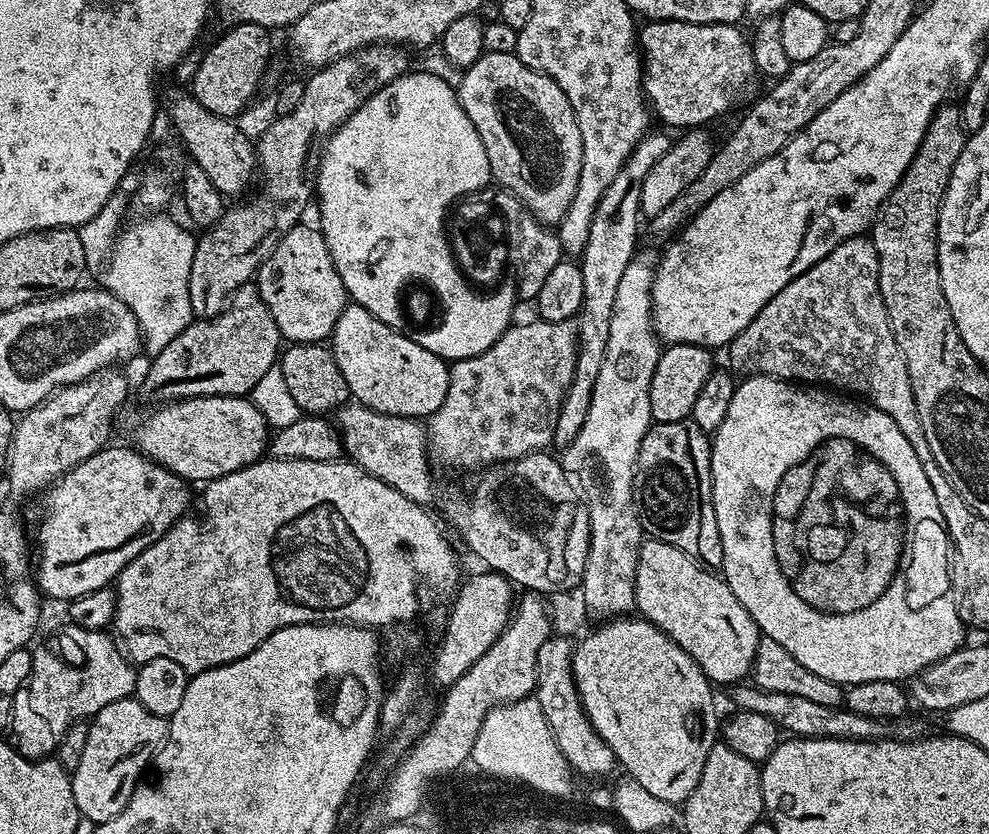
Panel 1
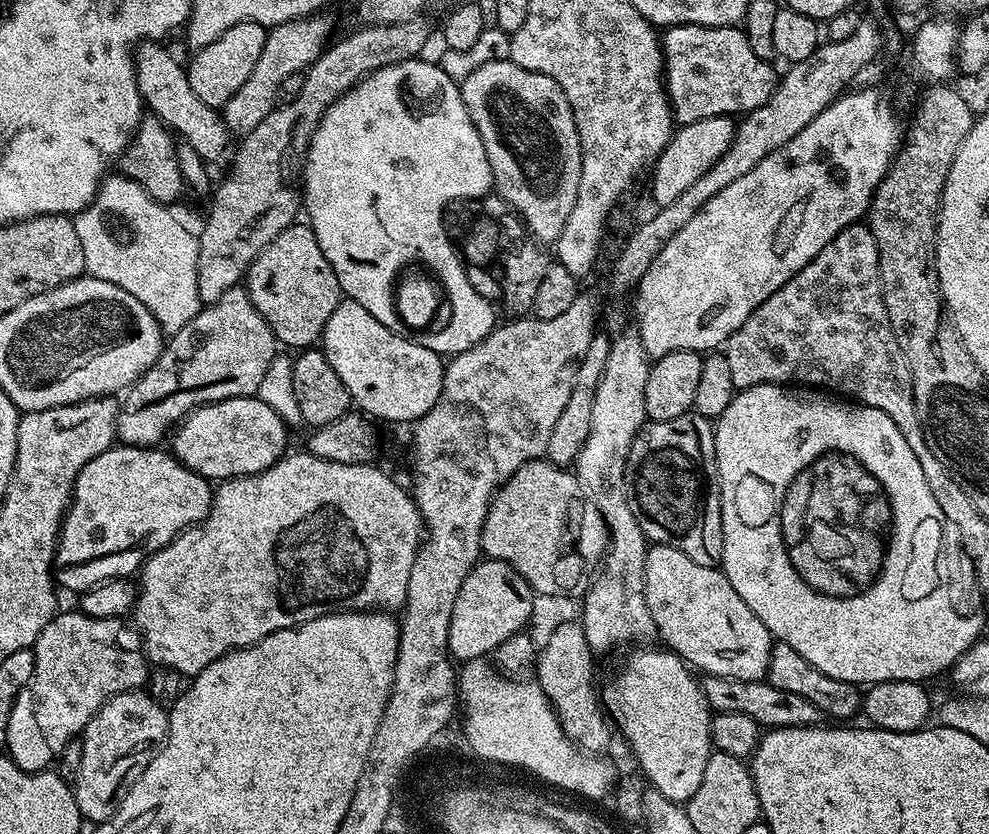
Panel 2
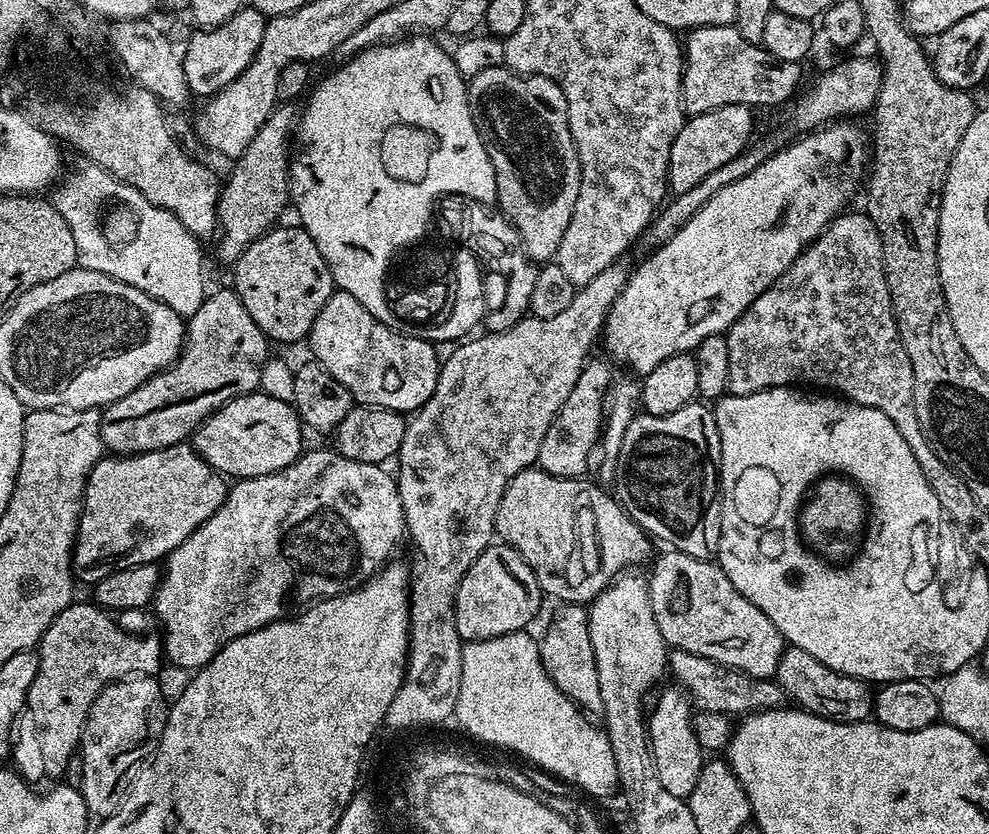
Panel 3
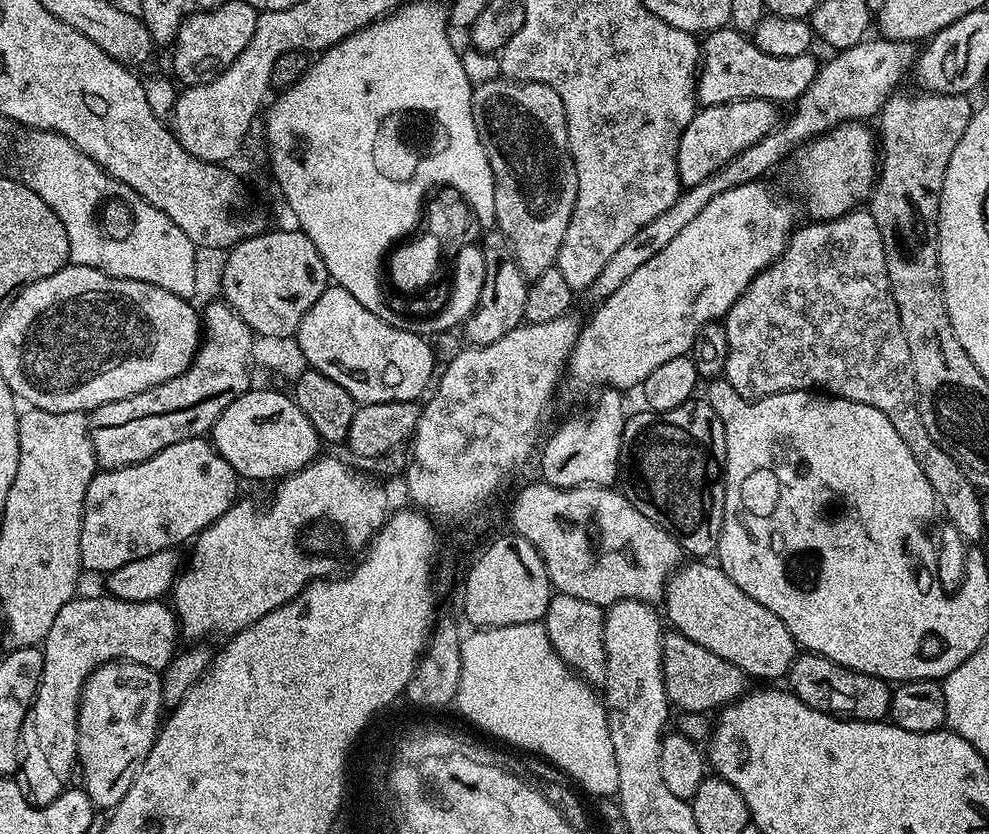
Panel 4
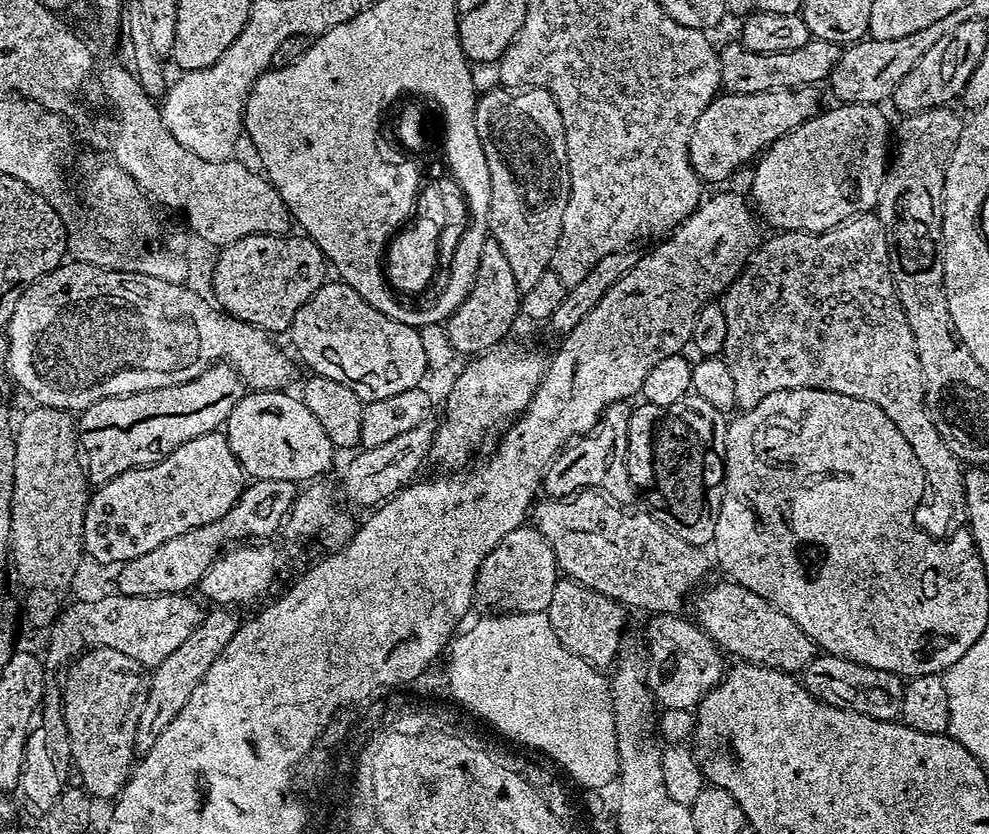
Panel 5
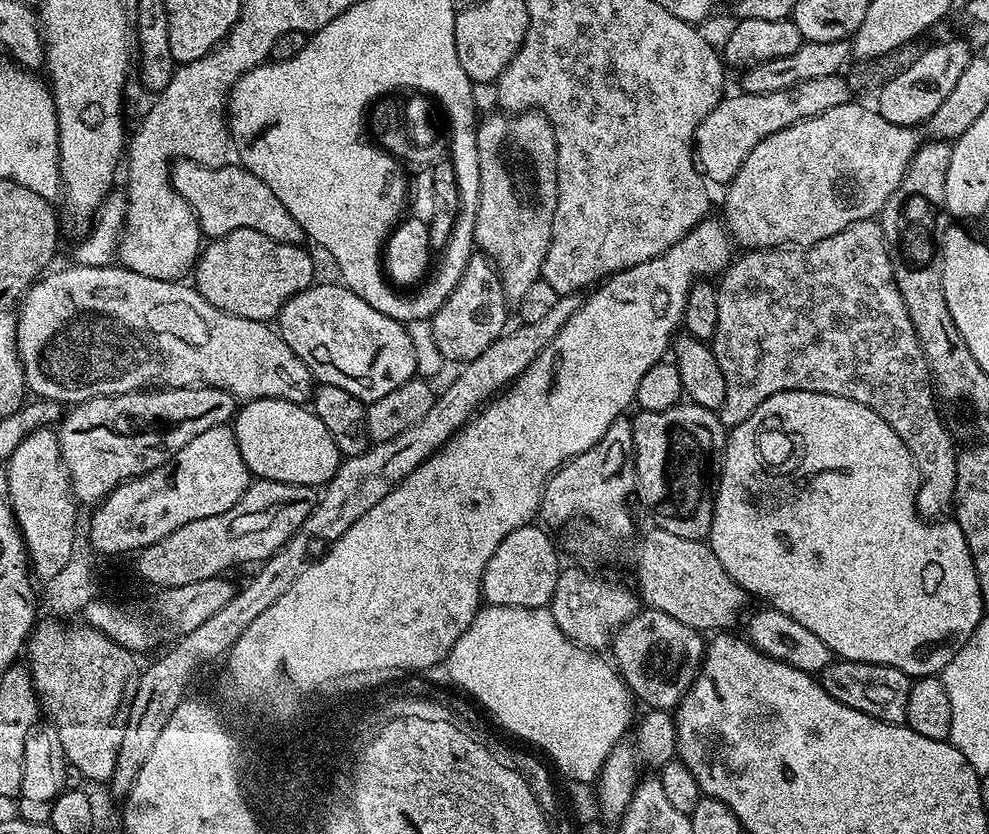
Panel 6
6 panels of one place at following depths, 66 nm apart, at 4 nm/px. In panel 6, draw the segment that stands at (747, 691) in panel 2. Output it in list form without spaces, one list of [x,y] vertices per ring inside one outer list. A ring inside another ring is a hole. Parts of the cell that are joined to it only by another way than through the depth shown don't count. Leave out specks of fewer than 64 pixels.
[[[645,607],[636,613],[634,618],[627,620],[612,638],[610,652],[616,655],[614,667],[620,673],[628,691],[637,701],[640,700],[649,709],[662,708],[665,710],[675,709],[680,699],[684,697],[685,685],[676,684],[676,679],[691,682],[695,680],[696,673],[700,670],[700,662],[704,659],[706,640],[697,629],[688,628],[678,618],[670,618],[670,614],[662,614],[662,610]]]

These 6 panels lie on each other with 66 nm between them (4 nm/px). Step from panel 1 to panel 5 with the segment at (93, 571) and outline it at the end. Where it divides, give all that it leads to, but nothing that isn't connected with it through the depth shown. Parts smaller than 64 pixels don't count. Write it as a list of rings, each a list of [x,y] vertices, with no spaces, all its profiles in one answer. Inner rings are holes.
[[[220,430],[207,432],[178,446],[178,450],[148,468],[131,468],[99,485],[88,497],[88,509],[84,515],[84,548],[88,556],[98,562],[125,564],[139,555],[148,554],[160,543],[222,518],[239,502],[245,487],[245,470],[238,458],[234,458],[227,435]]]

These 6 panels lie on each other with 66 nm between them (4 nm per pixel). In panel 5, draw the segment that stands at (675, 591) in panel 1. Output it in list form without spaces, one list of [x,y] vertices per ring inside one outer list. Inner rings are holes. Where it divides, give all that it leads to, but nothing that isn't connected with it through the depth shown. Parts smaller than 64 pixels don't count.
[[[723,583],[712,584],[699,593],[700,601],[696,604],[694,615],[695,623],[703,628],[716,647],[745,664],[756,664],[779,672],[803,673],[805,666],[817,656],[818,649],[802,626],[786,618],[786,614],[766,602],[766,598],[758,598],[758,594],[746,590],[741,584]]]

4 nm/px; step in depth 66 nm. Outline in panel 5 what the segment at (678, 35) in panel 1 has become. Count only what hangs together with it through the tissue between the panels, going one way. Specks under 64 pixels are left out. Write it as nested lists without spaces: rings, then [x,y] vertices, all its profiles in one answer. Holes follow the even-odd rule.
[[[809,39],[806,46],[785,52],[749,52],[739,42],[719,49],[720,82],[725,93],[762,94],[783,88],[820,86],[829,79],[842,53],[841,45],[825,40]]]

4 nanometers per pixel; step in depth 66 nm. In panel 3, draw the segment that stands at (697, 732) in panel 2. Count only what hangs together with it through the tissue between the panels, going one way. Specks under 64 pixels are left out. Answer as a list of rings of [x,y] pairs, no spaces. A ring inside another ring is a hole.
[[[671,687],[660,697],[655,697],[656,705],[653,708],[651,705],[647,713],[648,742],[652,746],[652,757],[656,763],[658,778],[662,778],[662,786],[666,786],[670,794],[686,798],[694,790],[694,782],[698,782],[700,771],[706,763],[706,752],[701,748],[692,728],[694,708],[689,697],[679,687]]]

